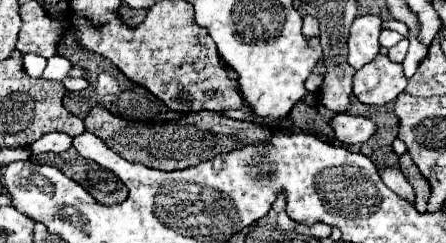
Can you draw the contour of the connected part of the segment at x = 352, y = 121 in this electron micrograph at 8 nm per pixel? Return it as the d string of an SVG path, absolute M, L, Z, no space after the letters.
M340 113L332 119L332 127L336 133L336 139L342 141L344 145L354 145L354 143L364 143L368 141L374 131L376 123L368 121L362 115L350 115L350 113Z

